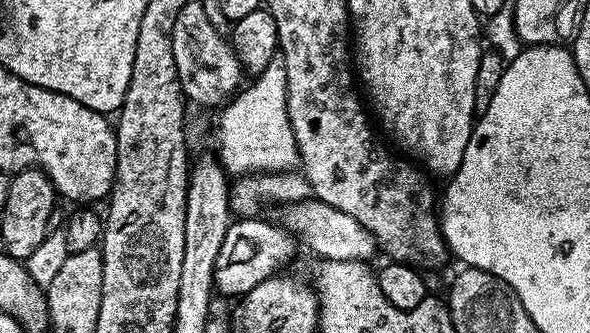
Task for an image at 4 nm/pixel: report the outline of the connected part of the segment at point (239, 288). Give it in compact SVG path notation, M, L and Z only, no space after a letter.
M242 217L234 220L230 224L226 233L226 239L219 248L218 266L225 267L229 265L229 277L233 282L230 283L229 289L236 295L243 295L251 291L263 279L271 279L282 272L281 269L299 249L298 242L292 233L285 229L284 225L269 221L263 221L258 217Z

